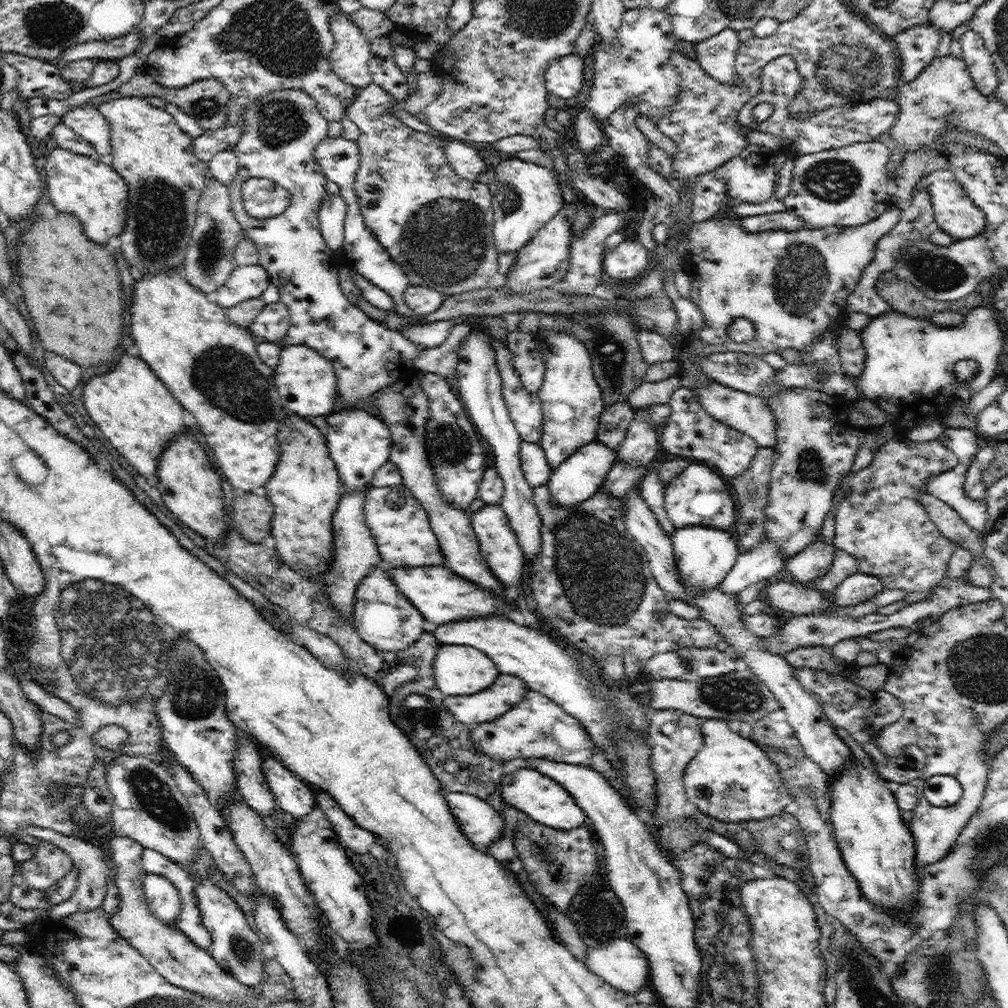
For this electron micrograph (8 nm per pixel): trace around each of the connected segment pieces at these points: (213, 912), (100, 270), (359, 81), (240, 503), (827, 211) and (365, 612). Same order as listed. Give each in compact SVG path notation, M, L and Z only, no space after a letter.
M200 880L196 884L196 904L198 905L203 926L212 936L212 945L209 953L230 976L233 976L246 986L258 989L264 980L264 966L268 958L262 953L264 939L261 934L253 932L247 924L243 911L234 898L224 892L220 886L216 886L212 880Z
M58 214L54 220L34 222L30 232L22 234L18 250L22 250L18 252L20 284L24 290L26 306L36 324L36 332L42 338L44 348L84 368L96 364L98 366L110 364L110 360L114 358L114 350L122 340L122 328L124 328L124 318L122 318L124 292L114 256L104 246L98 246L86 238L80 222L72 214Z
M340 10L328 14L327 21L335 40L331 63L338 76L356 88L363 89L372 82L369 69L370 42L351 15Z
M250 492L237 493L232 504L232 518L244 539L261 543L271 534L274 507L266 496L256 496Z
M876 140L794 157L791 159L793 170L790 192L783 200L786 210L800 215L804 227L811 229L834 225L860 226L874 220L892 206L889 198L896 190L896 183L886 170L890 154L888 147Z
M380 565L372 567L363 581L358 583L353 625L364 642L381 651L403 651L420 639L429 627L420 611L408 601L389 572Z

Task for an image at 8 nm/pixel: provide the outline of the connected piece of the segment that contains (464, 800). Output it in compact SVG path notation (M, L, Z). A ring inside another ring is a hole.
M462 792L446 793L444 799L466 839L479 852L502 838L504 820L484 800Z

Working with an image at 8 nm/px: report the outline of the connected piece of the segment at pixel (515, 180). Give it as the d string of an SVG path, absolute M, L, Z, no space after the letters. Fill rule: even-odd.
M515 156L492 167L493 236L498 254L518 252L565 205L556 172Z

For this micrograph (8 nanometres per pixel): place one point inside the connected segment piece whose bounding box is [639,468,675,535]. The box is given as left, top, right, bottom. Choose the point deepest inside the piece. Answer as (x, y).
(652, 490)

